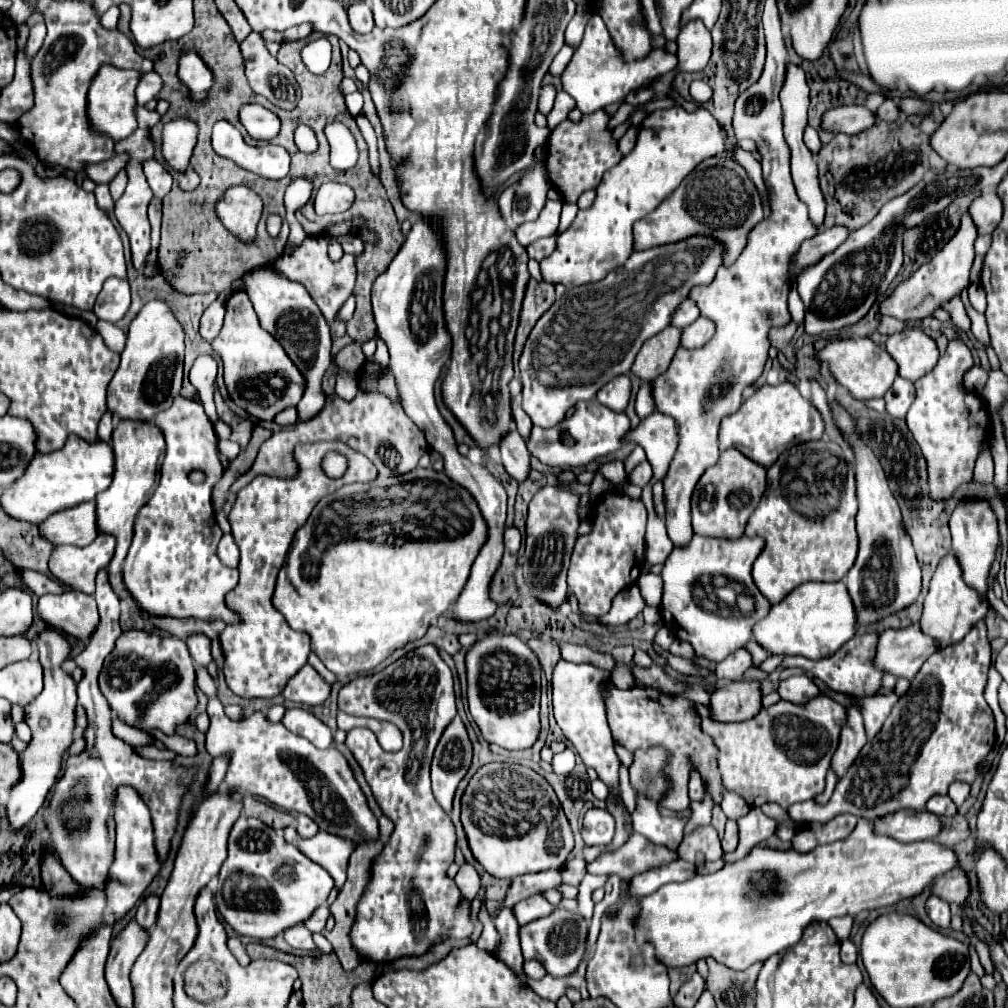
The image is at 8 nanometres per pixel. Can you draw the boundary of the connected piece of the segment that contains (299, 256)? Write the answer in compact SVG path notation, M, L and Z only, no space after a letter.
M307 237L293 254L283 254L273 266L277 272L281 272L289 280L301 282L307 292L311 294L313 302L323 312L325 320L331 324L337 318L339 308L345 304L345 300L353 294L355 286L355 256L345 254L341 260L333 262L328 256L329 241L326 238Z

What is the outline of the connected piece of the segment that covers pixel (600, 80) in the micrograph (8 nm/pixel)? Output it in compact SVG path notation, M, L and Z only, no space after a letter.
M593 14L587 28L585 28L585 36L581 46L575 50L571 62L567 64L563 76L561 76L561 88L575 98L577 108L583 114L593 114L609 104L621 102L629 92L643 88L643 86L651 86L651 82L661 76L667 74L671 70L677 68L677 56L665 52L665 50L653 50L647 58L641 58L637 62L625 62L617 56L615 48L613 48L613 40L601 20L601 16Z

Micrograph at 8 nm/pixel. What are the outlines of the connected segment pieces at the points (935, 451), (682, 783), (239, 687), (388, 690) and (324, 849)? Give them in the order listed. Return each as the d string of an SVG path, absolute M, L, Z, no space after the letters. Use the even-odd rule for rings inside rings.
M953 340L935 368L915 382L917 398L909 408L907 426L927 460L929 492L935 498L951 496L959 484L973 478L979 444L989 432L989 414L983 400L961 388L961 376L969 366L973 366L969 348L963 344L963 340Z
M609 680L609 690L605 692L605 710L607 710L609 728L613 732L613 740L617 740L619 746L627 750L637 750L653 744L663 744L671 752L671 766L667 768L667 778L671 782L671 788L661 806L673 812L683 812L689 808L691 800L687 796L687 782L691 766L695 766L701 772L703 780L709 780L709 792L713 792L715 804L721 802L723 784L717 772L717 748L709 740L709 736L701 732L699 718L693 712L693 702L685 698L667 696L653 688L635 686L629 690L619 690Z
M313 442L313 444L297 444L295 446L295 460L297 460L297 474L293 478L279 478L279 476L267 476L261 474L257 476L247 488L243 488L237 494L235 506L229 514L229 524L231 524L231 532L241 548L241 562L239 562L239 584L227 594L227 604L229 608L233 608L235 612L241 612L241 624L235 626L227 626L221 634L221 646L223 646L223 654L225 654L225 680L229 684L229 688L241 696L241 698L275 698L283 692L283 688L287 686L289 678L293 674L297 674L309 658L309 636L301 634L293 628L289 628L289 624L285 622L283 614L277 612L277 608L271 604L271 596L273 596L273 588L275 588L275 580L279 574L279 568L283 566L283 560L287 556L287 550L291 546L293 534L307 522L311 510L315 508L315 504L335 492L337 488L351 484L351 482L371 482L377 478L377 468L357 450L349 448L345 442ZM327 450L341 450L347 460L349 460L349 468L347 474L339 480L331 480L325 476L323 468L321 468L321 460L327 454Z
M431 644L419 646L417 650L411 650L409 654L405 654L403 658L399 658L395 664L387 666L385 670L375 672L375 674L371 674L371 676L359 676L359 678L351 680L347 686L343 686L341 692L339 692L339 710L347 712L347 714L353 714L353 716L373 716L373 718L381 718L381 720L385 720L385 722L395 724L395 726L401 730L401 734L403 734L403 748L401 748L399 752L393 752L393 754L391 754L391 752L385 752L385 750L379 746L379 742L377 742L377 738L375 738L375 734L373 734L371 730L351 730L351 732L347 734L347 742L345 742L345 744L351 748L353 756L357 758L357 762L361 764L363 772L365 772L365 778L367 778L367 782L369 782L369 786L371 786L371 790L373 790L373 794L375 794L375 798L377 798L377 802L379 802L383 814L389 816L389 818L393 820L393 824L395 824L395 830L393 830L389 842L385 844L381 856L377 858L377 862L373 862L373 880L371 880L369 888L365 890L365 896L361 898L361 904L357 906L357 920L355 920L355 924L353 924L353 928L351 928L353 946L355 946L357 950L361 950L361 956L363 956L365 960L397 960L397 958L401 958L401 956L417 956L417 954L423 954L423 952L427 952L435 942L445 940L445 938L467 938L467 936L471 936L471 932L473 932L473 920L471 920L469 904L461 902L461 892L457 892L457 886L455 886L453 878L447 876L447 868L449 868L451 862L453 862L455 846L457 846L455 826L453 826L449 814L437 804L437 800L435 800L435 796L433 796L433 792L431 792L431 780L429 780L431 758L433 758L435 746L437 746L437 742L439 742L443 730L447 728L447 724L449 724L449 722L453 720L453 716L457 714L457 708L455 708L455 692L453 692L453 676L451 676L449 666L441 660L441 656L439 656L439 652L437 652L435 646L431 646ZM387 764L393 764L393 766L395 766L395 772L391 774L391 778L379 778L379 772L381 772Z
M317 832L313 838L299 840L297 846L301 848L301 852L305 852L305 856L321 864L331 874L339 892L347 880L347 862L351 852L355 850L355 844L327 832Z

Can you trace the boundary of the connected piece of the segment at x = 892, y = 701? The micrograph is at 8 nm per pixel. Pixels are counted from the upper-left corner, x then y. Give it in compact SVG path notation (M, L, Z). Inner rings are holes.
M815 678L814 683L818 686L820 692L833 700L851 706L859 706L861 714L865 718L865 730L869 736L877 734L883 726L883 722L887 720L891 708L897 704L899 696L895 692L887 692L887 694L877 694L873 698L857 698L857 696L849 696L849 694L841 694L829 688L820 679Z

